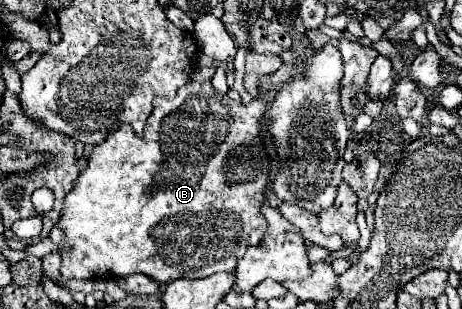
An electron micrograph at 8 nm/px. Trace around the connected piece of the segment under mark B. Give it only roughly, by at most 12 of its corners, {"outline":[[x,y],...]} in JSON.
{"outline":[[190,81],[64,199],[64,277],[236,269],[266,233],[262,97]]}

